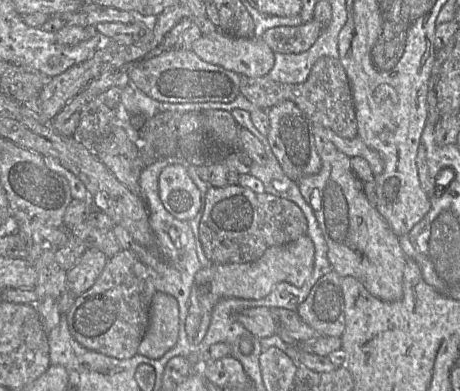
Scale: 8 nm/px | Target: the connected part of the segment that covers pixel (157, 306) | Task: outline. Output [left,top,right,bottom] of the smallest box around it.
[137,293,179,359]

